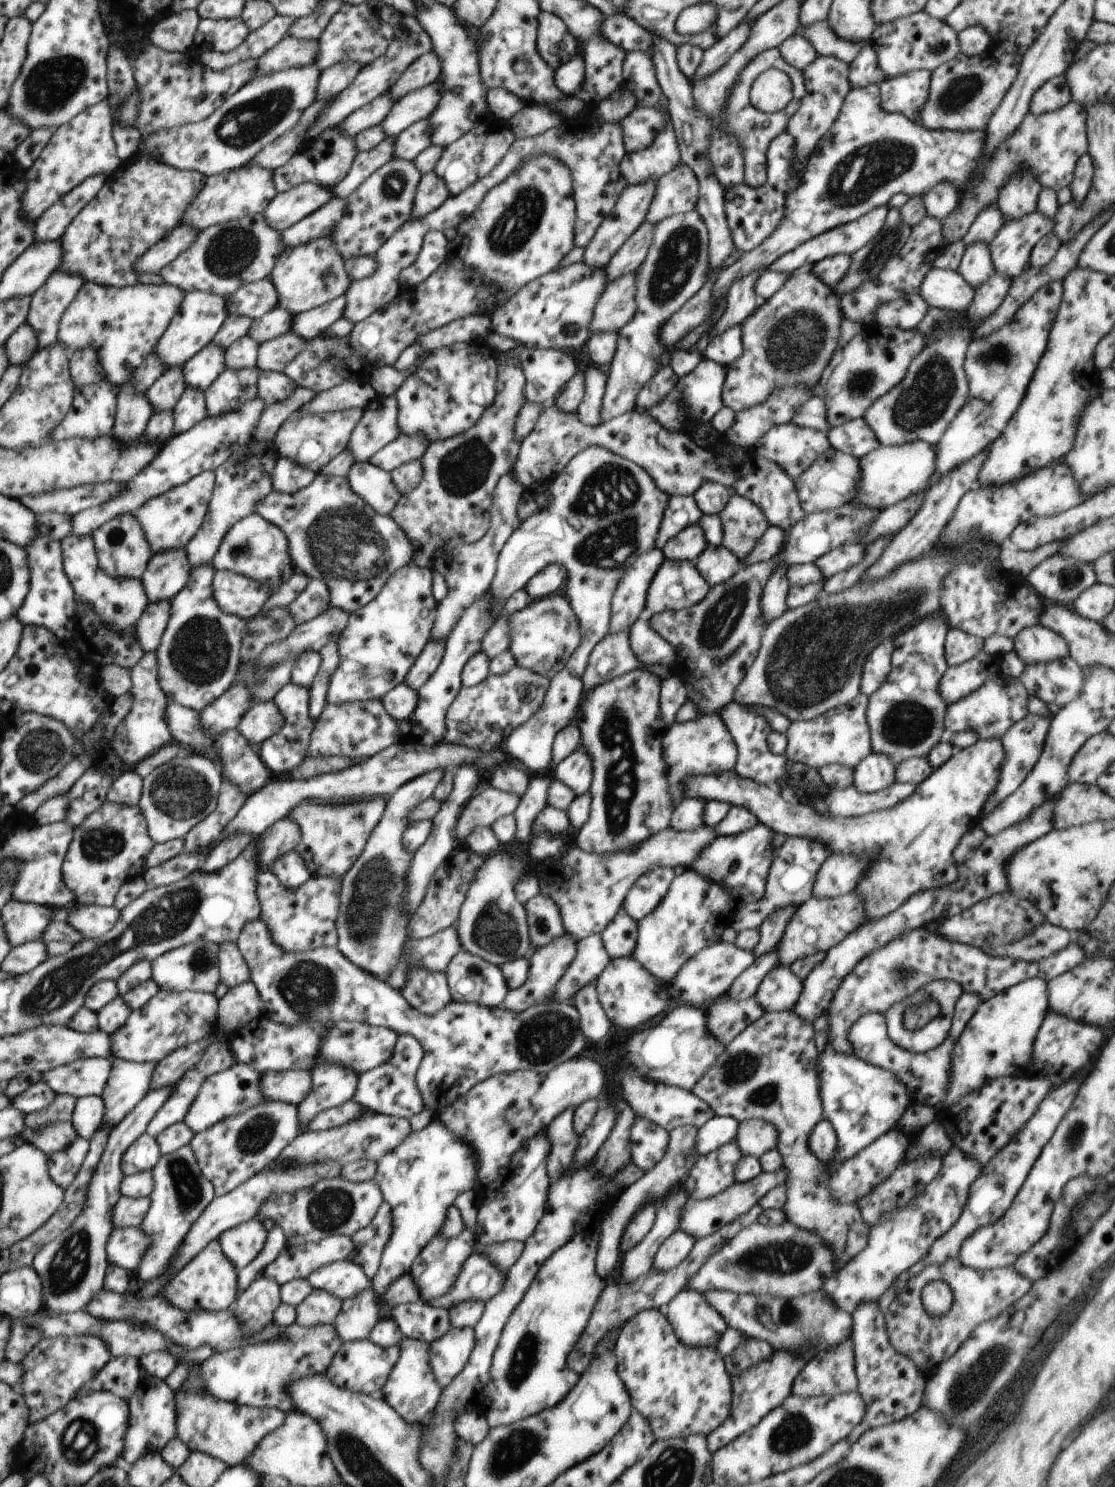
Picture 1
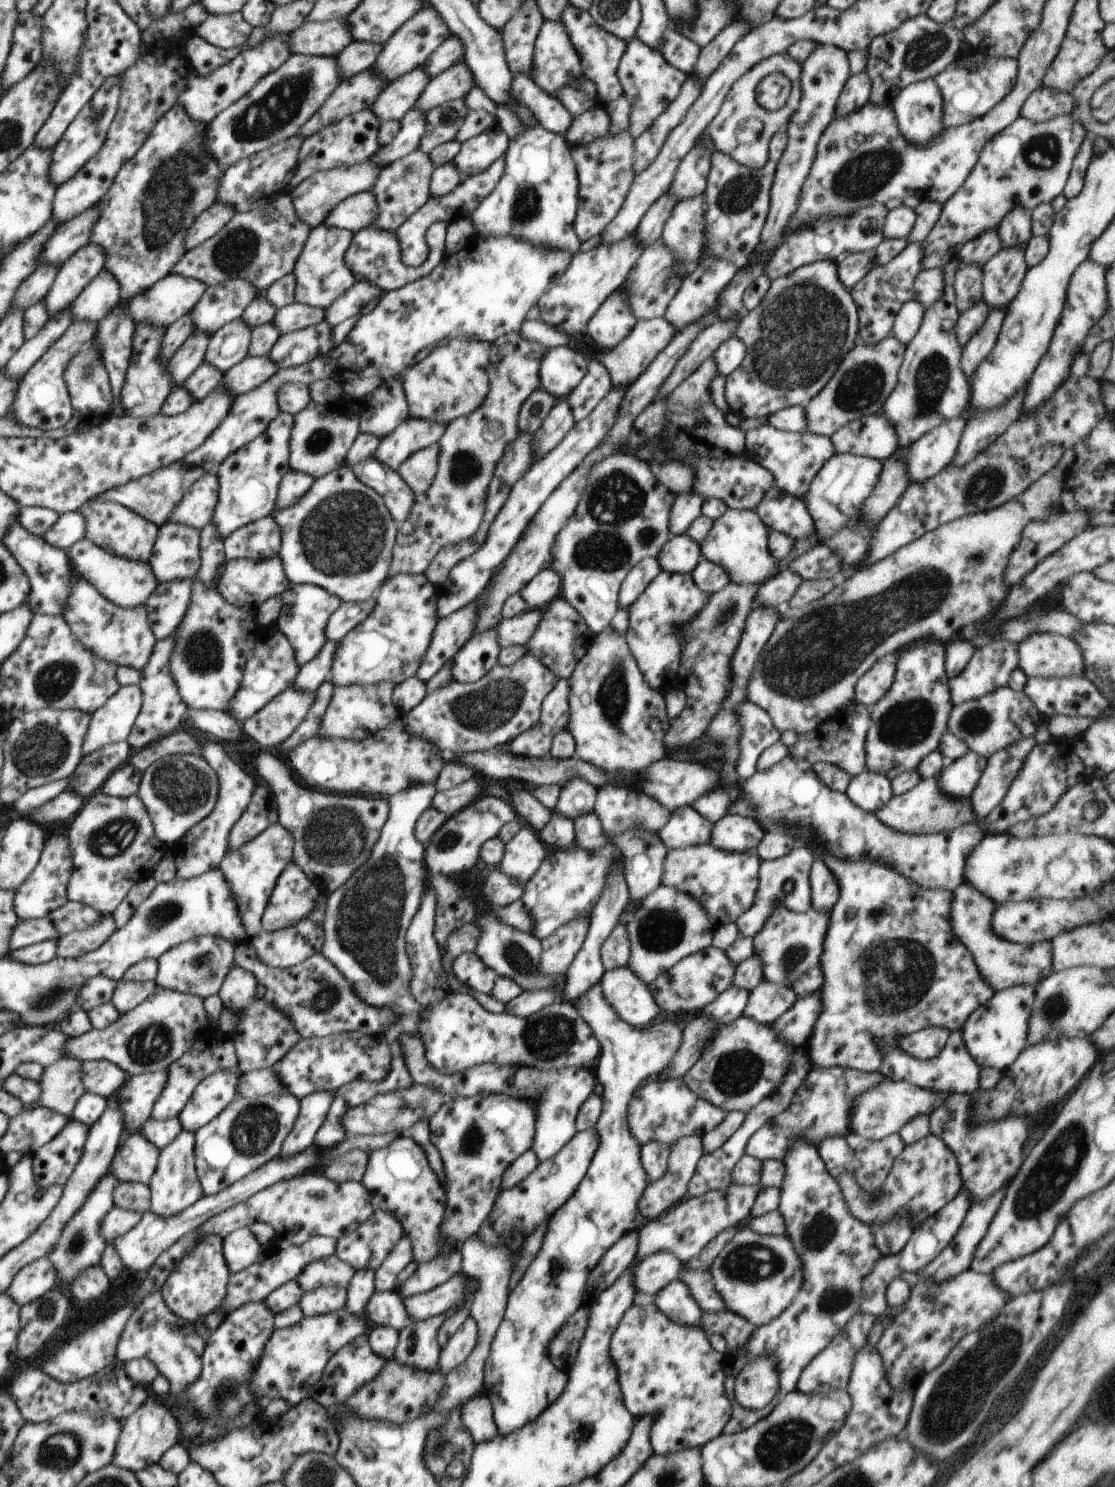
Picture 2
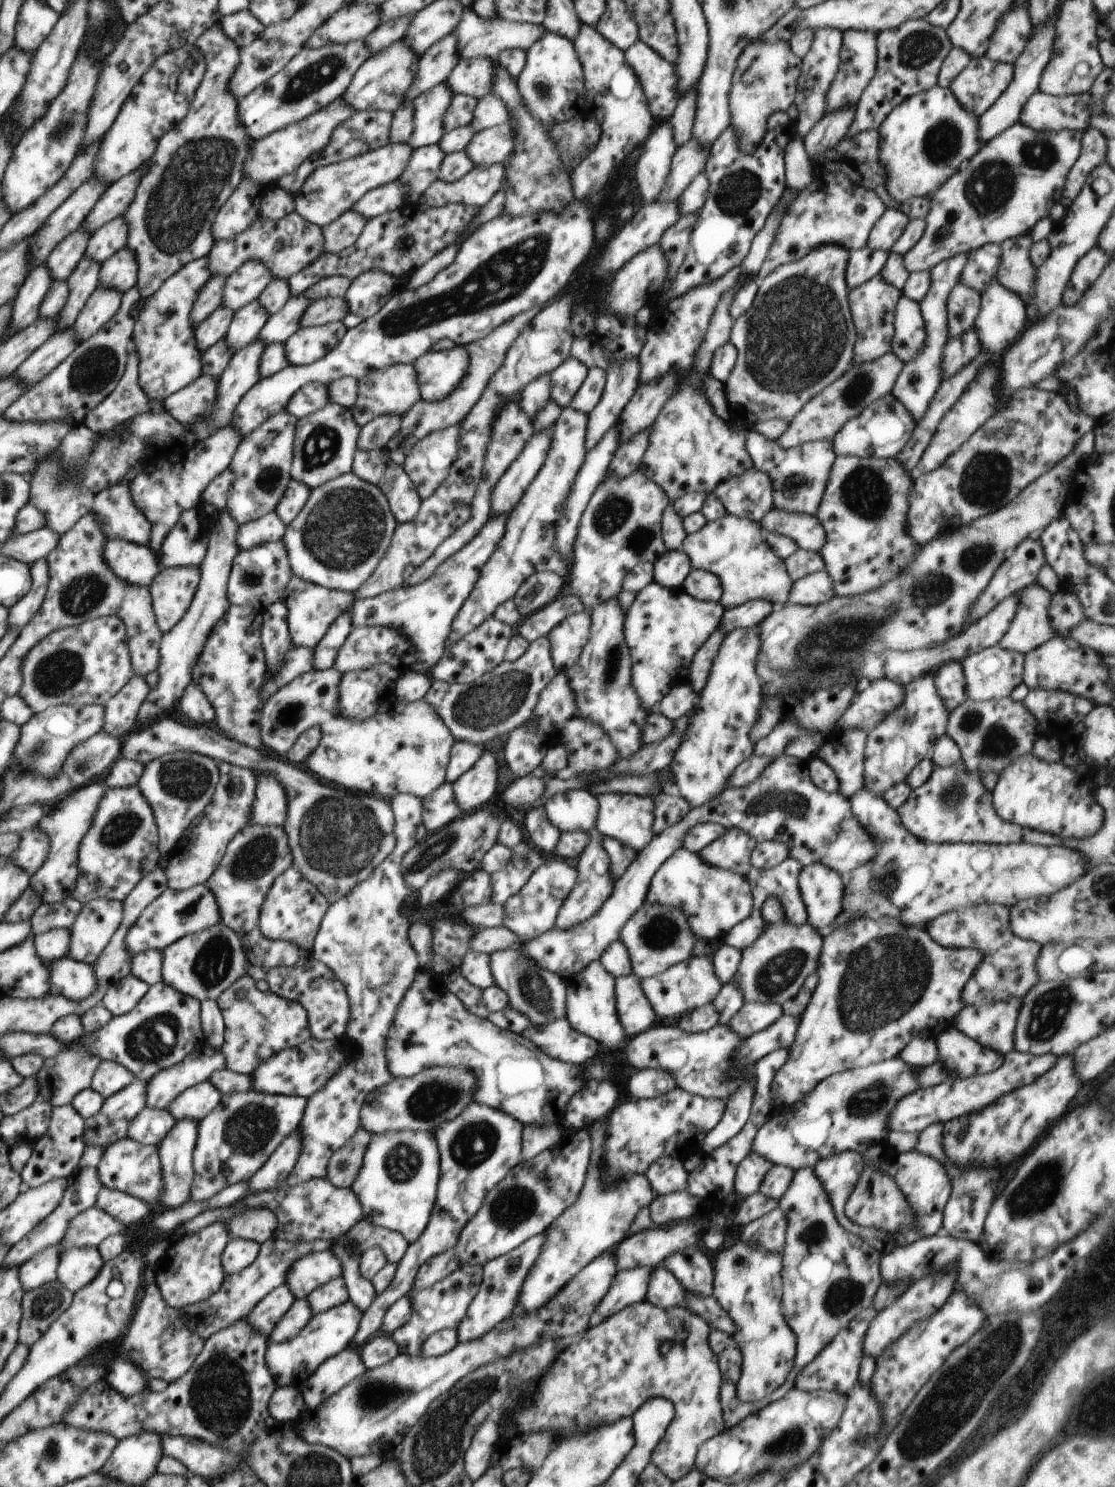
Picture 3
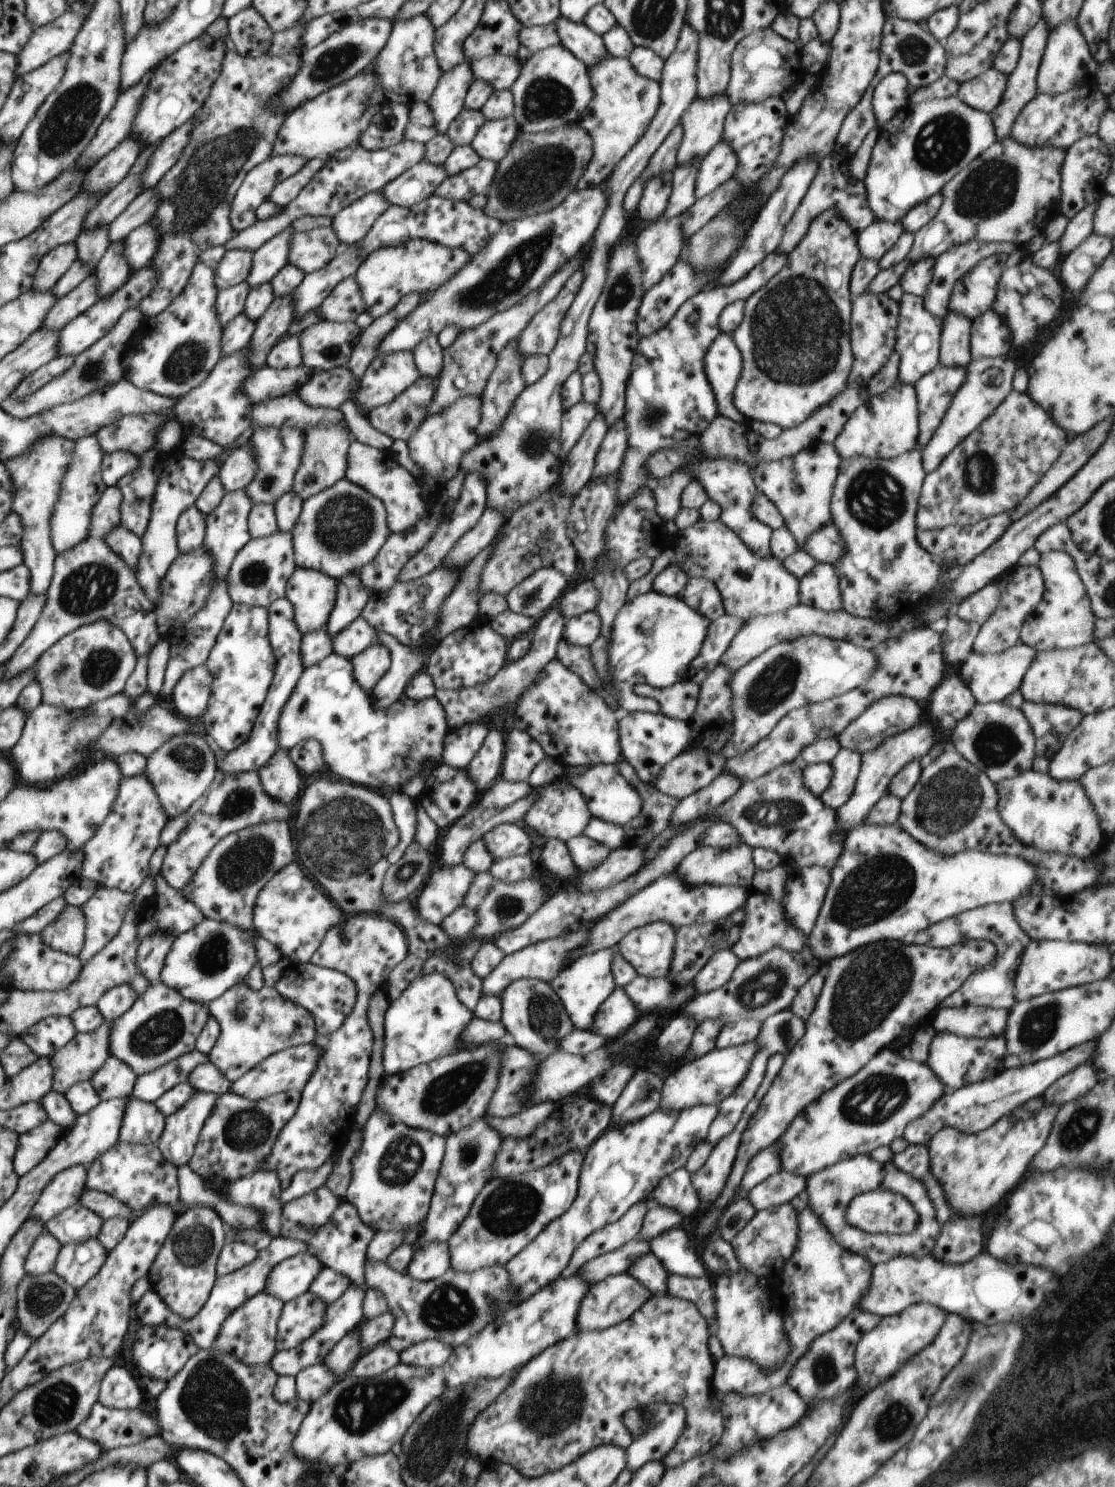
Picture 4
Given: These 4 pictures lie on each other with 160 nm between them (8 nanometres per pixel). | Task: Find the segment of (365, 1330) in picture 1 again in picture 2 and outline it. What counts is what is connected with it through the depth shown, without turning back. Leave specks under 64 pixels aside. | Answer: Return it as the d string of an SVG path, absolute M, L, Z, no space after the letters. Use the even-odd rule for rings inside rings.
M360 1268L360 1270L356 1270L354 1278L347 1287L346 1308L348 1308L348 1312L354 1314L354 1318L358 1316L367 1322L366 1306L375 1292L374 1274L375 1270Z

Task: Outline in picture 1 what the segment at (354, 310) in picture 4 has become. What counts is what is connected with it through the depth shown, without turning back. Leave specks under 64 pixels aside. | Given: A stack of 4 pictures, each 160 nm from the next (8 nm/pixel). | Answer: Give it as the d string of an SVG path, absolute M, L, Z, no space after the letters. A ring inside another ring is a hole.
M276 306L270 312L256 317L246 335L261 344L290 331L295 316L286 308Z

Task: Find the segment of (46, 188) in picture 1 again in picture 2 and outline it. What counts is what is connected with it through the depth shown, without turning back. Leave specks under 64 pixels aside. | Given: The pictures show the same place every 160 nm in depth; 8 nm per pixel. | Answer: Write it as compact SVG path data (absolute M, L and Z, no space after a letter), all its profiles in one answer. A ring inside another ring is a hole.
M110 76L104 79L102 86L94 92L92 99L78 112L77 118L72 120L68 129L64 132L60 141L52 152L52 166L50 166L50 178L56 188L60 188L66 180L70 180L76 172L80 172L92 156L100 152L106 136L118 109L120 99L120 76Z

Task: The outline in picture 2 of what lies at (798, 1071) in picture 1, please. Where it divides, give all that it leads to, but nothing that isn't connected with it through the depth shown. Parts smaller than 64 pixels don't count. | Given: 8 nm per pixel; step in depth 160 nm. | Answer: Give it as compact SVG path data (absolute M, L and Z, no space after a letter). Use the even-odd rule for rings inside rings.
M742 1016L718 1028L714 1040L706 1044L702 1056L682 1080L694 1094L716 1108L726 1113L742 1110L748 1114L756 1104L782 1086L794 1049L788 1042L780 1040L772 1030L772 1022L762 1024ZM800 1138L794 1140L784 1156L783 1164L785 1170L780 1186L779 1212L784 1218L787 1234L792 1238L794 1250L802 1260L802 1290L781 1316L768 1325L756 1327L748 1338L750 1342L746 1342L736 1354L725 1356L725 1392L733 1412L722 1435L736 1434L750 1428L776 1408L783 1394L797 1389L798 1380L810 1362L834 1341L846 1322L858 1313L862 1280L872 1272L881 1256L869 1225L850 1214L844 1194L820 1159L816 1144ZM760 1356L776 1358L780 1395L762 1409L747 1410L735 1398L735 1381L742 1368Z

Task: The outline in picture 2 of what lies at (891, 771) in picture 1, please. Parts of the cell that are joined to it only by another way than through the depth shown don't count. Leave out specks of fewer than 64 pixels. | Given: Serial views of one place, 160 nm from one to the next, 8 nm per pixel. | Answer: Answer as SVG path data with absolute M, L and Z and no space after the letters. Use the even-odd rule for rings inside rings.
M867 769L851 778L845 794L855 806L868 813L884 808L893 796L891 781L884 774Z

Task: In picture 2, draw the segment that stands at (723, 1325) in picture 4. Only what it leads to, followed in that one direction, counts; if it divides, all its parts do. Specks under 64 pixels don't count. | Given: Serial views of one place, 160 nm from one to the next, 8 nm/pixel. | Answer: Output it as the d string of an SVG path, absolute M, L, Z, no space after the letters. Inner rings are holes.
M750 1228L737 1231L736 1236L718 1254L709 1271L728 1311L742 1316L754 1327L768 1325L781 1316L802 1290L804 1280L802 1260L788 1234L766 1236ZM760 1356L742 1368L735 1381L734 1395L742 1408L762 1409L780 1395L778 1390L776 1358Z

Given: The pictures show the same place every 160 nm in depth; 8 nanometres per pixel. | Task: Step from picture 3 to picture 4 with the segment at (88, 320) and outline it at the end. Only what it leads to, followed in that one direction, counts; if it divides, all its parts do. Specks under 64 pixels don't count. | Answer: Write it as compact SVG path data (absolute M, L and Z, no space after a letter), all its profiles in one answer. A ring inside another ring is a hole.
M124 240L109 244L94 273L98 280L98 298L106 298L124 286L132 274L124 256Z

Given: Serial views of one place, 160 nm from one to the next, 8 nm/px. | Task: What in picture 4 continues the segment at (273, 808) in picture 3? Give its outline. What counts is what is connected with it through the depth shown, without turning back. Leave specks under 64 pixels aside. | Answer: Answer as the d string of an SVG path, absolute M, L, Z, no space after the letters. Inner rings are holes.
M279 749L257 772L261 786L270 798L286 806L296 805L302 778L298 768L290 760L288 751Z

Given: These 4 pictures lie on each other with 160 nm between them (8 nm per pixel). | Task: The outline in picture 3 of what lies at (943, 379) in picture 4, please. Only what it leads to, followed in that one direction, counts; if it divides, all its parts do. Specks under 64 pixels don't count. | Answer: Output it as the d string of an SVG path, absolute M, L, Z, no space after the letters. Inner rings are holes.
M976 328L964 332L958 338L952 338L944 348L942 356L942 378L950 378L968 366L980 354L980 342Z

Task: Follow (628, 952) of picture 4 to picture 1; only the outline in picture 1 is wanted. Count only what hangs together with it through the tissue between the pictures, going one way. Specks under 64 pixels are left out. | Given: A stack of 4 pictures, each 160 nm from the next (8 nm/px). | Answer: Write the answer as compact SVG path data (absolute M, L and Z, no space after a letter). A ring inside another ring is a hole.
M688 869L672 879L658 906L637 922L637 945L631 956L668 984L686 961L721 940L722 931L732 926L737 908L722 884L707 881Z

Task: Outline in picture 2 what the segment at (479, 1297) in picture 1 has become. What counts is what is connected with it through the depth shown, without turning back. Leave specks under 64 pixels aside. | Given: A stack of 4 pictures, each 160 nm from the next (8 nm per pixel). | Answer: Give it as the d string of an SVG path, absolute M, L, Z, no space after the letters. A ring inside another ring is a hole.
M461 1271L429 1292L403 1298L404 1306L406 1306L406 1312L410 1312L408 1316L412 1320L422 1321L436 1318L440 1314L455 1311L456 1306L462 1302L468 1306L474 1300L478 1288L480 1288L480 1282Z

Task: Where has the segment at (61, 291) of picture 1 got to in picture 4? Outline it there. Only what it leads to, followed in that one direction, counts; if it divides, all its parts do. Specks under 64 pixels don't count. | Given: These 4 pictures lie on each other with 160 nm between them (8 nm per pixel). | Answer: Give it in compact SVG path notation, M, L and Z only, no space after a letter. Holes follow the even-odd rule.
M154 187L144 190L136 196L132 203L113 221L108 224L108 242L126 240L132 230L150 221L158 208L158 194Z

